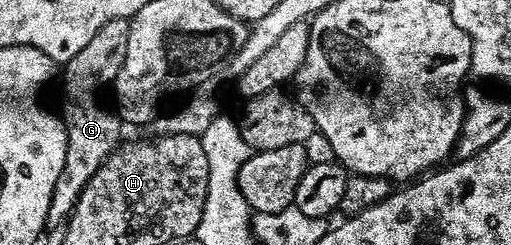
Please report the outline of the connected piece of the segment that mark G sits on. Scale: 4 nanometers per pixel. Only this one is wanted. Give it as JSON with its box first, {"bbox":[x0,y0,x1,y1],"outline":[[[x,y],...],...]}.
{"bbox":[48,18,131,228],"outline":[[[126,18],[109,20],[109,24],[101,24],[101,28],[97,28],[97,36],[93,36],[93,40],[89,40],[89,44],[85,44],[85,48],[81,48],[81,52],[77,52],[77,56],[73,56],[73,60],[62,63],[63,110],[61,109],[61,117],[63,127],[67,129],[67,147],[65,148],[65,164],[61,167],[61,176],[57,176],[57,184],[53,184],[53,196],[49,200],[48,227],[56,226],[59,228],[66,223],[67,219],[71,217],[81,192],[85,192],[85,184],[89,184],[93,172],[97,172],[97,168],[101,168],[103,161],[111,155],[111,151],[120,145],[119,133],[125,129],[124,123],[108,103],[107,107],[99,99],[99,93],[106,86],[108,89],[114,83],[117,72],[121,72],[121,64],[125,64],[125,51],[129,45],[130,27],[131,23]]]}

